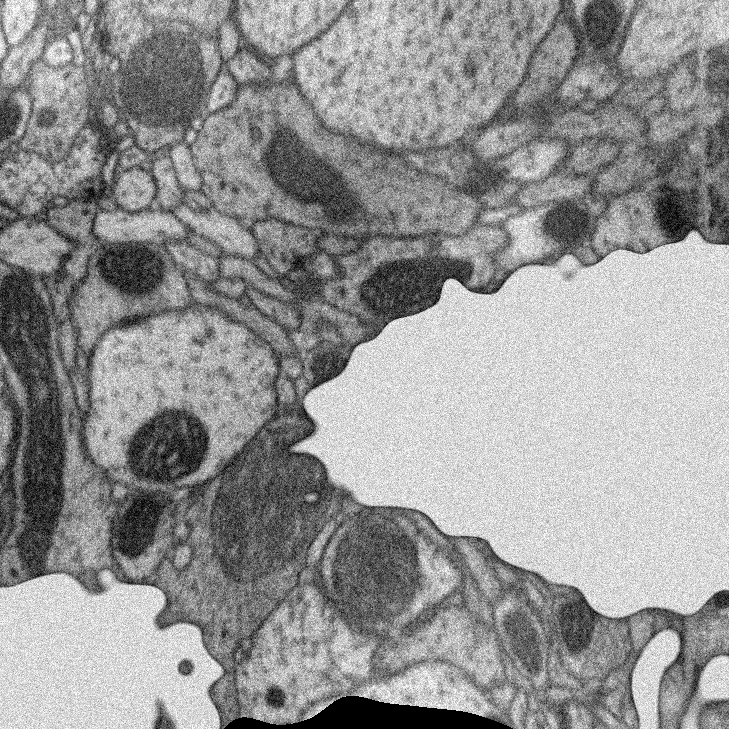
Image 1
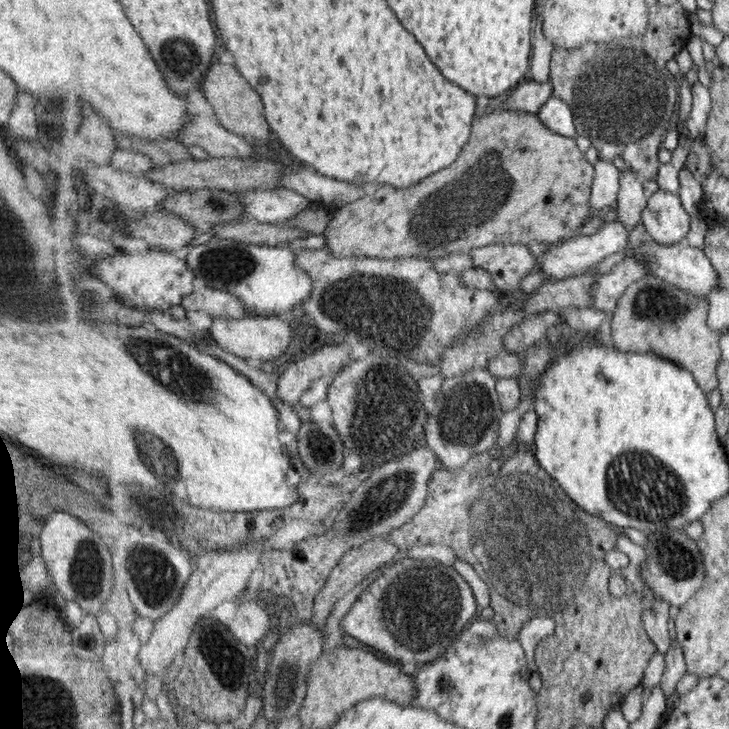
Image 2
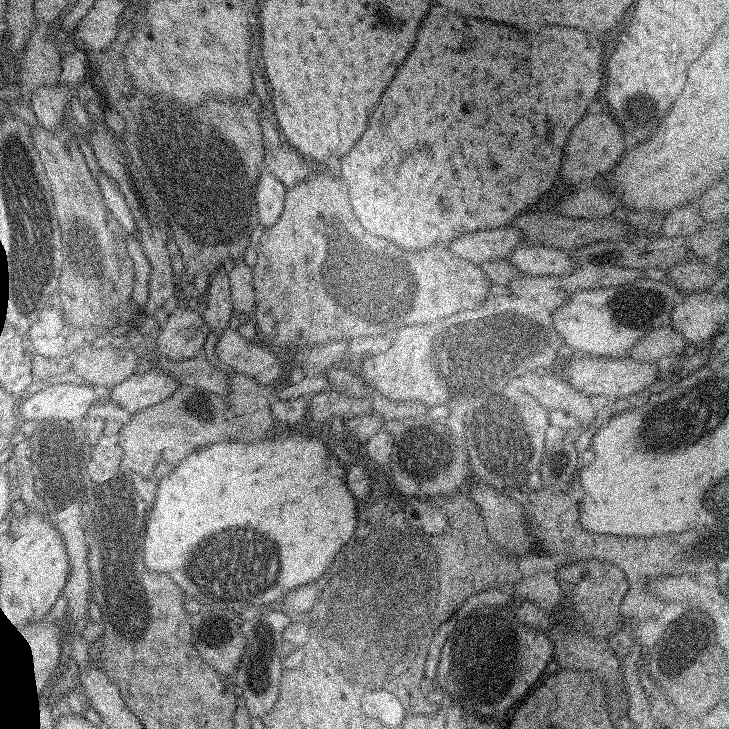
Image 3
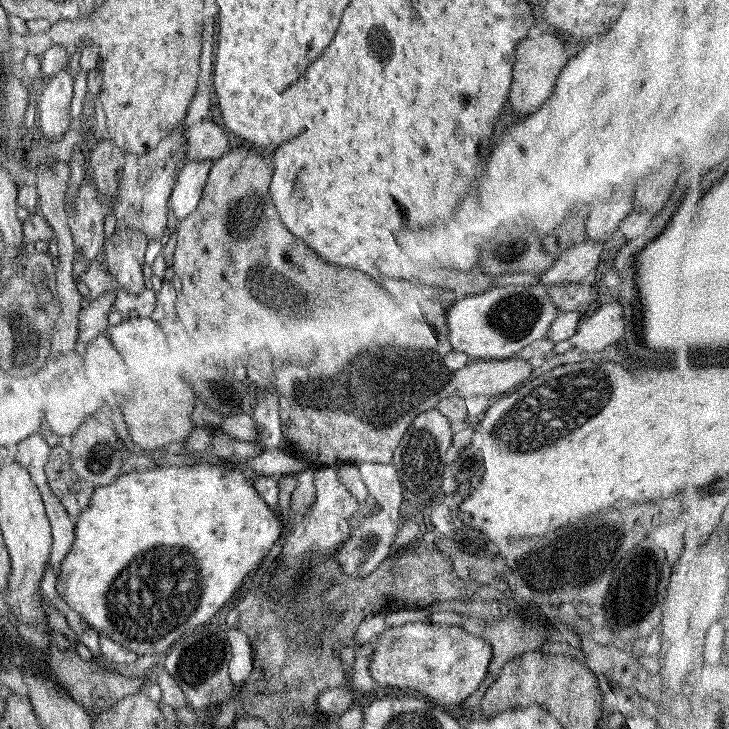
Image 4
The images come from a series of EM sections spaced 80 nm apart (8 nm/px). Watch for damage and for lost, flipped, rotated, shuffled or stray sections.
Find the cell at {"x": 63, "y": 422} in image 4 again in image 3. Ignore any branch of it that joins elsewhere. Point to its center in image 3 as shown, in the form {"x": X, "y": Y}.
{"x": 141, "y": 392}

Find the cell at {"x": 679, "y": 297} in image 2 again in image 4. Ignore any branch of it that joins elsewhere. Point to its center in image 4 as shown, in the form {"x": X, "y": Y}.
{"x": 157, "y": 417}

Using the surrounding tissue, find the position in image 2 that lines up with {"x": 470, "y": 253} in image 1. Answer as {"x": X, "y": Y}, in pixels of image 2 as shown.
{"x": 320, "y": 276}

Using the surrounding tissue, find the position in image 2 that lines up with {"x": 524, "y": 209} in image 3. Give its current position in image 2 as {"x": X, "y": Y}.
{"x": 298, "y": 160}

